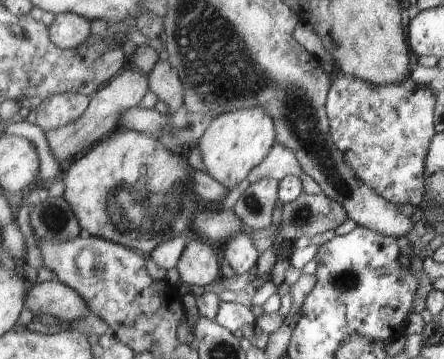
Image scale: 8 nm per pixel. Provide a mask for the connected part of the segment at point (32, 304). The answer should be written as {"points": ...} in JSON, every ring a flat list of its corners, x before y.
{"points":[[57,279,35,283,25,298,25,307,34,317,53,315,58,321,67,323,85,317,90,311,81,294]]}

